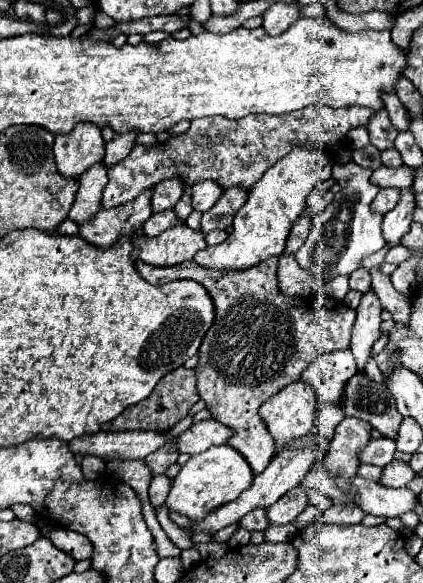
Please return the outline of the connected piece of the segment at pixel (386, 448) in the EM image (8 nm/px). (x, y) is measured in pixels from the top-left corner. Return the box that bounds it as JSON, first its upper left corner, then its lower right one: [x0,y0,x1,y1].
[361,437,395,467]

